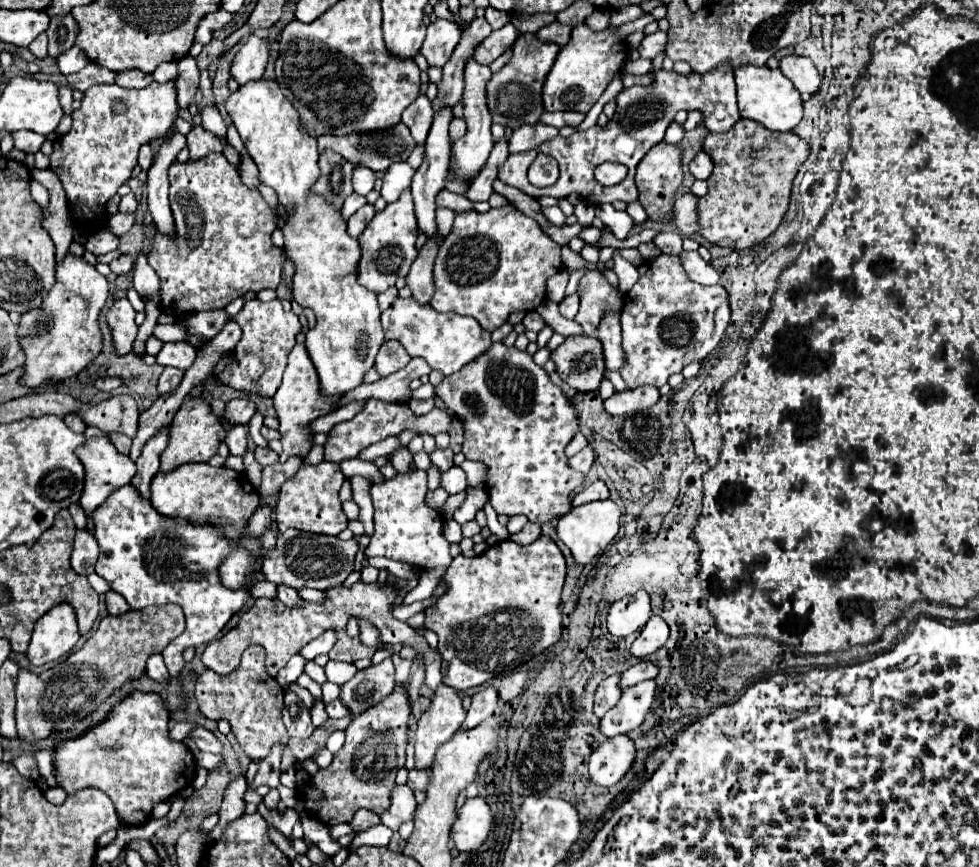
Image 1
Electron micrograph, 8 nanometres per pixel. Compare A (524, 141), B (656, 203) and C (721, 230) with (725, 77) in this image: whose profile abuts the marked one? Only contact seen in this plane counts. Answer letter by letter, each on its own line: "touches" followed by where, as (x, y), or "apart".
A: touches (537, 147)
B: touches (636, 168)
C: touches (725, 131)

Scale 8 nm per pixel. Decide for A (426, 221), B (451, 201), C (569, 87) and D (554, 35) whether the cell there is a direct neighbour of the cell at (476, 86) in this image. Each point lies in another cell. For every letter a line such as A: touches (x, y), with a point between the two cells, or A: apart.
A: touches (448, 165)
B: touches (454, 192)
C: apart
D: apart

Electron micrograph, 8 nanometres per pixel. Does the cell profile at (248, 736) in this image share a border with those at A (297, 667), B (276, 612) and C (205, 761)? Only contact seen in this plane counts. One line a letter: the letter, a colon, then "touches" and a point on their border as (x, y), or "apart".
A: touches (279, 684)
B: touches (265, 659)
C: apart

